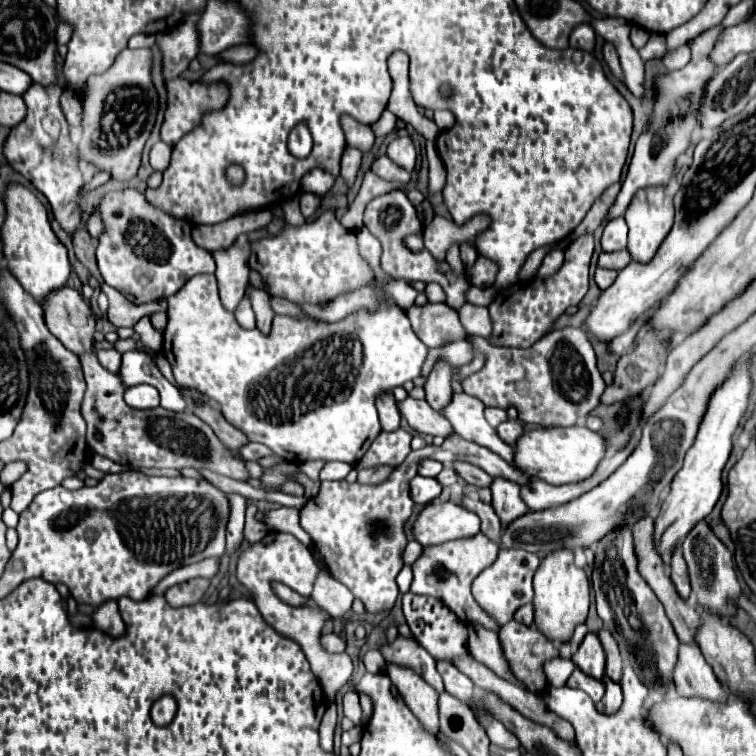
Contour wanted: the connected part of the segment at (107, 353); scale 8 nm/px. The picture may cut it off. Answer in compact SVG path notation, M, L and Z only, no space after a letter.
M110 348L110 350L98 350L96 352L98 354L98 360L100 360L100 364L108 370L108 372L118 372L120 370L120 352L116 352L114 348Z

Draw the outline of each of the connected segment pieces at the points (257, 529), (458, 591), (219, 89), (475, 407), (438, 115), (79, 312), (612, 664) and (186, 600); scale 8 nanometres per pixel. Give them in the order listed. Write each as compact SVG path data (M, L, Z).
M251 504L247 506L246 509L246 528L244 528L244 538L248 540L248 542L258 542L258 540L262 540L262 536L266 536L266 532L268 532L268 528L266 528L266 524L262 522L262 520L258 520L256 518L256 513L258 509L255 505Z
M478 532L478 536L470 536L466 540L450 540L446 544L426 546L422 550L420 558L412 564L414 580L412 580L410 590L416 594L428 594L428 596L442 600L466 624L480 622L482 626L498 632L498 624L486 612L482 612L482 608L476 604L476 600L472 598L472 592L470 592L472 580L496 560L498 550L500 550L498 544L488 540L482 532Z
M174 78L166 82L166 88L168 88L168 102L166 102L166 112L164 112L164 122L160 128L160 140L170 146L174 146L194 126L198 126L204 112L220 110L228 102L228 88L224 82L204 86L200 82L188 82L182 78Z
M456 392L450 404L442 410L442 414L452 422L458 436L474 440L474 444L482 444L484 448L490 448L500 458L504 458L508 464L514 464L514 448L502 442L496 430L486 422L484 404L478 398L464 392Z
M436 110L434 112L434 122L440 130L448 130L448 128L454 126L454 116L448 110Z
M62 286L58 288L58 292L52 292L50 298L46 296L46 304L42 304L42 310L44 310L44 320L46 320L46 326L48 330L68 348L72 350L74 354L82 354L82 352L92 352L92 344L94 344L94 316L92 316L92 310L90 306L84 302L82 294L68 288L68 286Z
M602 628L598 632L598 638L604 646L604 652L606 652L606 676L610 676L614 682L620 682L620 672L622 672L622 658L620 658L620 650L618 650L618 644L616 640L612 638L612 634Z
M194 578L194 580L186 580L186 584L176 584L174 588L168 588L164 592L164 596L166 596L168 604L174 608L188 606L188 604L200 602L200 598L208 590L208 586L210 586L208 578Z

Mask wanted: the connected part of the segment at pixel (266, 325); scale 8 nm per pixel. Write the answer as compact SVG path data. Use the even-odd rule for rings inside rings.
M248 284L246 288L246 294L250 299L252 308L254 308L258 330L264 332L264 334L268 334L268 332L270 332L272 318L274 318L274 310L272 310L272 306L270 306L268 294L250 284Z

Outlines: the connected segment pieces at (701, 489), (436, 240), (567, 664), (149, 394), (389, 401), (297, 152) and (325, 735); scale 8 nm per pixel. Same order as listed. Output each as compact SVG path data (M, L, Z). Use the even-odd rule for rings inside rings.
M744 360L734 368L732 376L712 394L706 416L702 418L696 442L686 452L684 466L674 476L670 492L666 500L662 502L660 512L654 520L654 544L656 544L656 552L662 558L668 558L672 550L682 542L682 538L700 520L704 520L712 512L714 504L718 502L722 492L722 468L728 462L728 456L732 450L732 434L736 432L738 422L742 414L746 412L750 388L752 388L752 380L748 374L748 360Z
M476 214L464 224L456 224L444 216L434 216L434 222L424 228L424 246L438 260L446 260L446 252L450 246L470 244L476 246L476 238L486 232L490 226L490 216Z
M554 658L554 660L550 660L550 662L544 664L548 682L550 682L552 686L556 686L556 688L560 688L560 686L566 684L566 680L568 680L568 676L572 674L574 668L576 668L574 662L572 662L572 660L564 660L564 658Z
M138 384L138 386L128 388L124 400L132 408L142 408L142 410L150 410L150 408L156 408L160 404L158 390L150 384Z
M382 392L382 396L378 396L376 400L376 408L378 408L380 424L386 432L392 432L400 426L400 412L396 408L396 400L392 392Z
M296 124L288 136L288 150L296 158L306 158L312 150L312 136L306 124Z
M330 703L319 726L320 745L327 752L333 751L337 717L336 704Z

